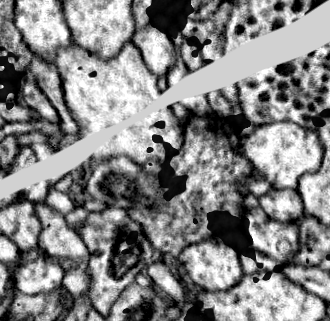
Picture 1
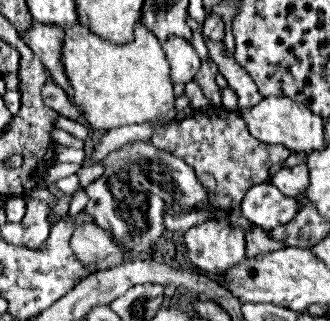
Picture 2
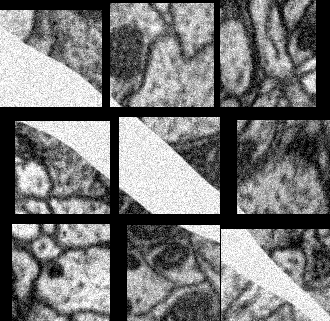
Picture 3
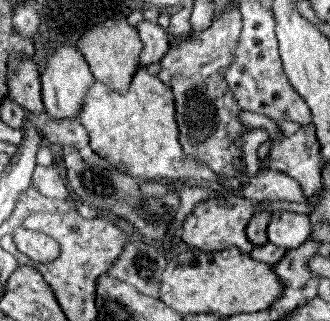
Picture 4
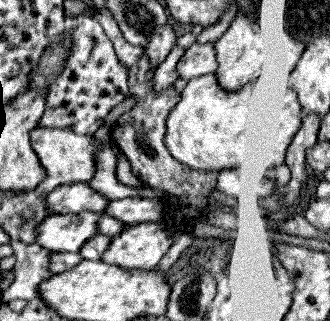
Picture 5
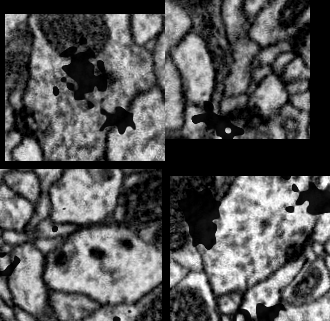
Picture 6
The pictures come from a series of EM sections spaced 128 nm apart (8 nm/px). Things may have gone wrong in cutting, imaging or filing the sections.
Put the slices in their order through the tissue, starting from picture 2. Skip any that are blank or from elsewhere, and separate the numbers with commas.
2, 1, 5, 4, 3, 6

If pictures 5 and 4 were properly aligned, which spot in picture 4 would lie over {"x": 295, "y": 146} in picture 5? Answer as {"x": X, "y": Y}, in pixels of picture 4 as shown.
{"x": 79, "y": 130}

